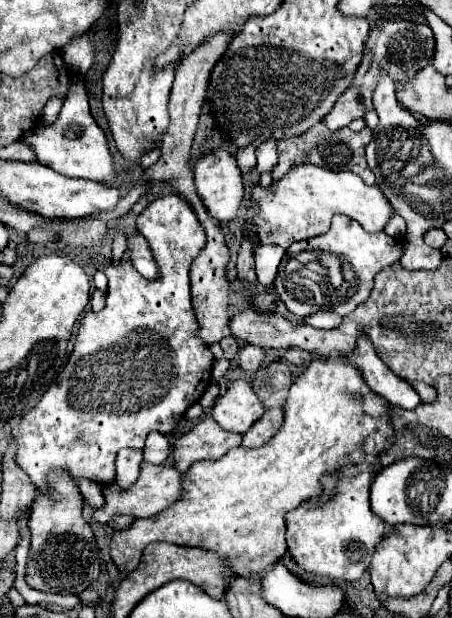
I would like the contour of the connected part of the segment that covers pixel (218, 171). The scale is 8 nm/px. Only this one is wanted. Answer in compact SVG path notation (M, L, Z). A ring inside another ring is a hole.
M215 148L209 154L201 154L201 158L195 164L195 186L197 192L207 208L207 212L217 218L221 224L227 224L229 220L235 218L237 208L243 200L245 188L243 188L243 180L241 180L241 170L237 168L235 156L229 148Z

